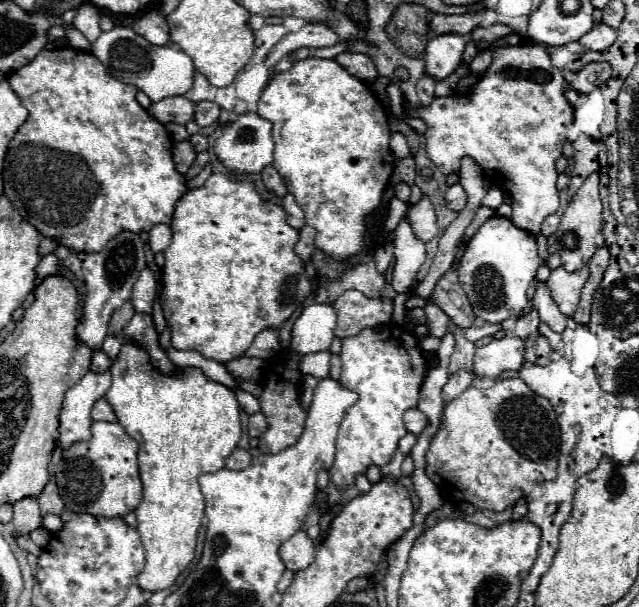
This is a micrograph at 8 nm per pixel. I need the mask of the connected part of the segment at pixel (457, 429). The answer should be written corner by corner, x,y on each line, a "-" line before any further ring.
506,378
492,388
468,388
444,408
442,424
426,452
426,474
438,486
442,498
454,506
468,502
476,510
502,512
514,508
520,498
530,498
534,484
554,480
560,456
560,428
552,404
534,394
520,378

